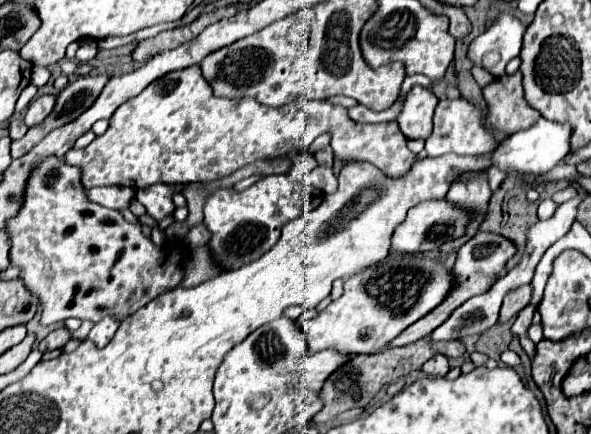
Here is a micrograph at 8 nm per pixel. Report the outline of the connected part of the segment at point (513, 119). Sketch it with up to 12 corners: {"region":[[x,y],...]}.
{"region":[[522,74],[484,88],[486,126],[514,134],[542,116],[524,100]]}

